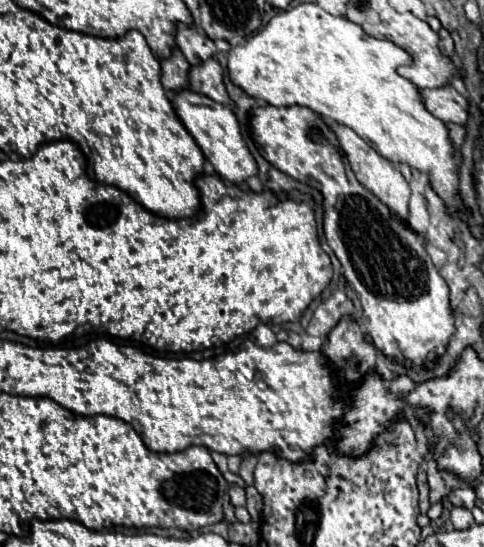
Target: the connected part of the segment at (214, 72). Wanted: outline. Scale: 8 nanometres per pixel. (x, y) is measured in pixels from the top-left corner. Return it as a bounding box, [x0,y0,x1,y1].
[190,58,234,108]

